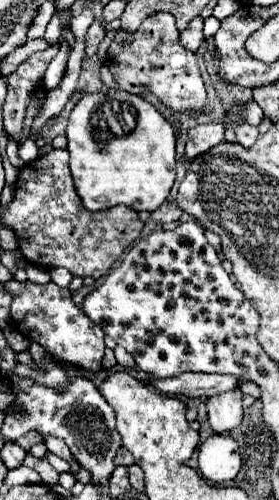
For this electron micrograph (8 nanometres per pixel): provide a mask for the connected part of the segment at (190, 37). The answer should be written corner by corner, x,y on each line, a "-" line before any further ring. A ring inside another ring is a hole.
196,16
196,18
188,24
188,28
180,32
180,44
182,44
186,50
196,52
198,48
202,48
202,44
204,44
202,24
204,24
204,20
202,20
200,16

